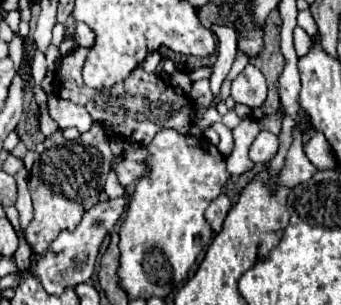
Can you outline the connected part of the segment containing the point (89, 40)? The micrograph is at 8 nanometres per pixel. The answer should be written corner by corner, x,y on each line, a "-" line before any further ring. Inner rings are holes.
76,23
74,41
76,41
80,47
92,47
92,43
94,43
94,31
92,31
86,23

